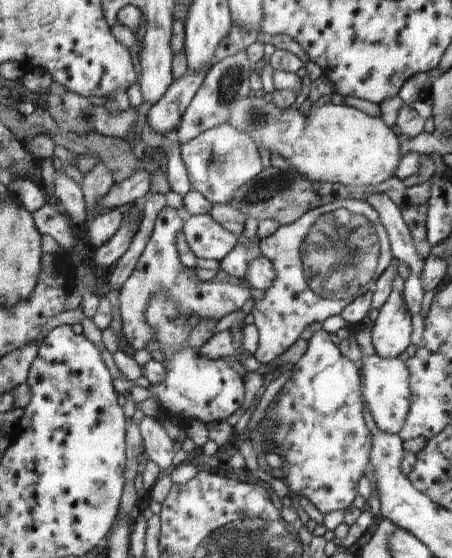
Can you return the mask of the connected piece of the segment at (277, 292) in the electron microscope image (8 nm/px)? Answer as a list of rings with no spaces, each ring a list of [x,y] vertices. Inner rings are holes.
[[[343,198],[334,202],[329,202],[328,204],[310,209],[307,213],[304,213],[297,221],[290,224],[285,224],[279,226],[269,237],[261,238],[258,241],[258,246],[260,247],[260,254],[264,255],[273,264],[273,269],[275,270],[276,277],[272,281],[272,284],[265,290],[263,298],[256,301],[250,313],[253,314],[254,324],[259,330],[259,347],[253,354],[255,359],[261,364],[271,363],[275,357],[283,355],[301,335],[301,331],[305,327],[309,327],[311,323],[323,323],[328,317],[336,316],[344,311],[349,304],[352,303],[357,297],[367,293],[369,290],[375,291],[373,287],[373,282],[379,275],[391,265],[394,261],[393,254],[390,250],[389,238],[386,229],[381,225],[378,218],[378,213],[369,205],[369,202],[363,200],[354,200],[353,198]]]

